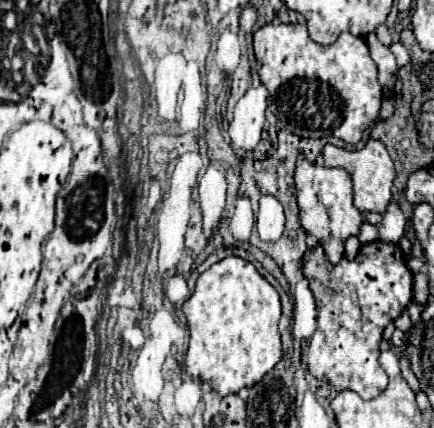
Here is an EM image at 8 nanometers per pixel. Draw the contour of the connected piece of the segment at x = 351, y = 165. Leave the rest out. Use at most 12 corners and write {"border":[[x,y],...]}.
{"border":[[380,141],[358,151],[322,149],[326,167],[354,183],[354,205],[368,213],[392,201],[394,161]]}

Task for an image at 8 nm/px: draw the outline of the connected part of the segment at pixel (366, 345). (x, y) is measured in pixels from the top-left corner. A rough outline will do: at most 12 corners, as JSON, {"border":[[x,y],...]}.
{"border":[[394,243],[304,275],[318,327],[308,371],[366,401],[386,389],[382,331],[412,301]]}

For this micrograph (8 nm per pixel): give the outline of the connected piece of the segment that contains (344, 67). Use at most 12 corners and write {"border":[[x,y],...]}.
{"border":[[254,33],[270,111],[290,133],[354,145],[382,87],[362,37]]}

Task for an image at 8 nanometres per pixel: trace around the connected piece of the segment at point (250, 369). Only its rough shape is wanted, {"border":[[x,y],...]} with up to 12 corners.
{"border":[[242,257],[182,305],[186,371],[220,395],[282,359],[280,295]]}

